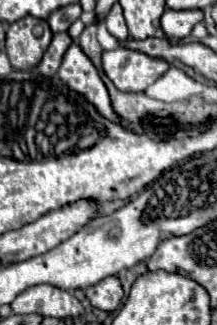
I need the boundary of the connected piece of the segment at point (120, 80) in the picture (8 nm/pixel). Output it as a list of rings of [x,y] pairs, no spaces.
[[[129,47],[103,51],[103,71],[119,91],[145,91],[161,73],[169,69],[167,61],[149,57]]]

